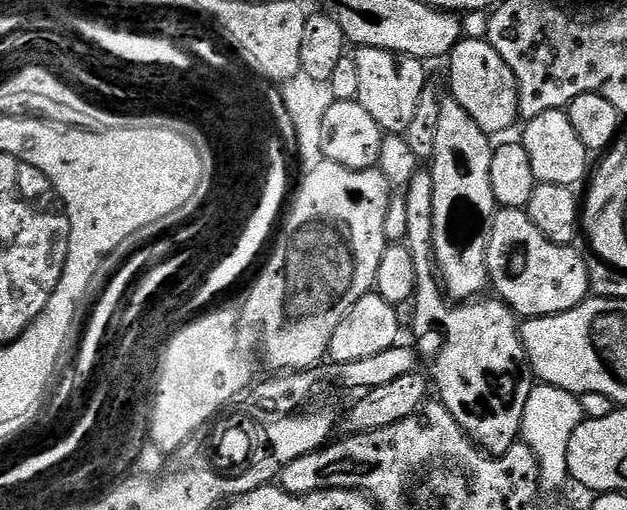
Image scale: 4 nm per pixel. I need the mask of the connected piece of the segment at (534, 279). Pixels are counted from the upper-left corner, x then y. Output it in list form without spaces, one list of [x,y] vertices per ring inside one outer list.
[[[499,208],[496,211],[493,222],[491,223],[491,233],[487,239],[487,275],[489,277],[490,287],[495,288],[494,295],[498,299],[502,300],[512,312],[515,313],[516,317],[519,318],[530,318],[533,316],[556,316],[561,314],[565,310],[573,310],[582,302],[582,300],[588,299],[589,289],[591,286],[591,279],[587,277],[587,262],[586,259],[581,255],[579,257],[578,247],[568,246],[566,244],[555,244],[545,234],[541,234],[541,230],[537,230],[537,226],[529,218],[529,214],[522,208]]]

